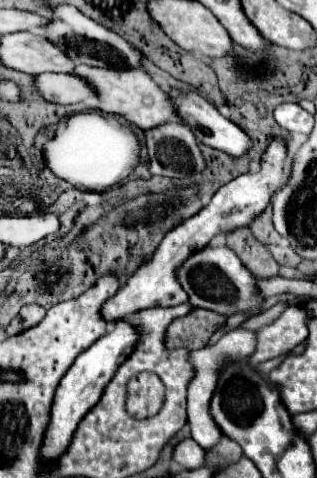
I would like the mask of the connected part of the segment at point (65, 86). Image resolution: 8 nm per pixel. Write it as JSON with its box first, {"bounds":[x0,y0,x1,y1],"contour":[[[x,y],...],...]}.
{"bounds":[35,73,97,107],"contour":[[[41,73],[35,77],[35,87],[37,93],[49,103],[89,103],[89,107],[97,105],[95,91],[83,83],[83,79],[71,73]]]}

